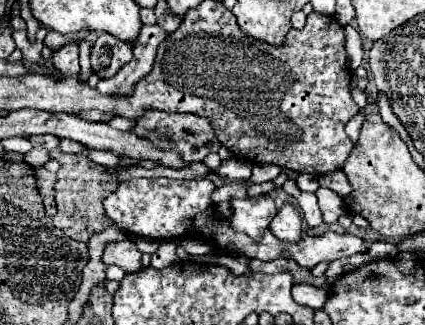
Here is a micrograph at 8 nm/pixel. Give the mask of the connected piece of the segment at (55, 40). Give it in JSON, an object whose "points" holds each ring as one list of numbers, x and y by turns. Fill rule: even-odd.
{"points":[[49,30,49,32,45,34,45,38,43,38,43,44,55,52,55,50,59,50,63,44,67,44,67,42,71,42,71,40,83,40,83,38,87,38,87,36,89,36,89,32,79,32,79,34,59,34,59,32]]}

